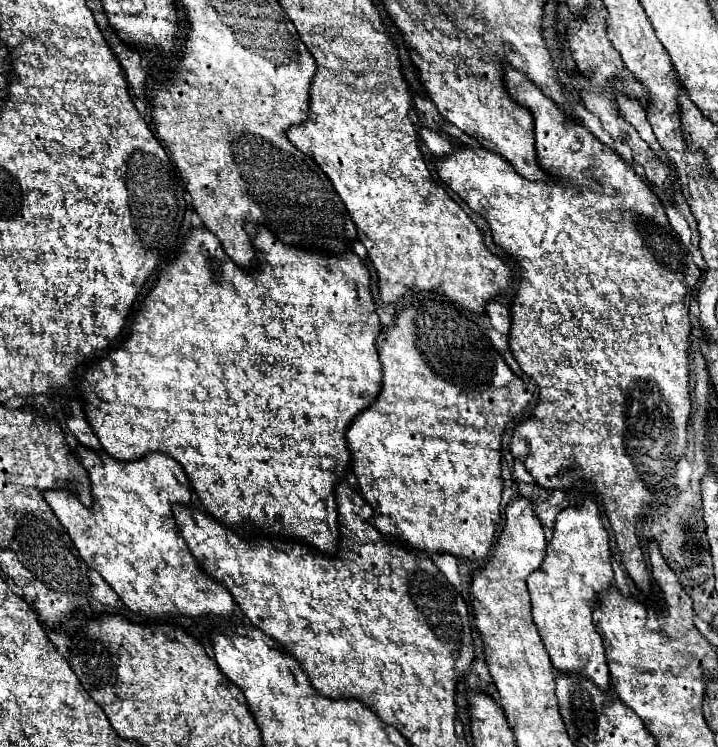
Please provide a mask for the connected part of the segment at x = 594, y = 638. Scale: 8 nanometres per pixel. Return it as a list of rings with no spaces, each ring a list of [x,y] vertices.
[[[587,496],[581,506],[567,506],[557,514],[553,540],[547,544],[547,556],[539,570],[531,572],[527,578],[533,624],[539,630],[553,666],[565,674],[573,672],[587,676],[605,692],[611,690],[609,668],[601,636],[591,620],[591,608],[595,606],[597,594],[613,584],[609,558],[611,552],[607,532],[601,524],[595,500]]]

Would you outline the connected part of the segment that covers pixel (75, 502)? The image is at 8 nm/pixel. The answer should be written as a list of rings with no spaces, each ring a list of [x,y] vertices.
[[[77,444],[75,450],[79,454],[83,468],[89,472],[91,478],[91,496],[93,496],[91,508],[85,508],[81,500],[71,490],[65,488],[47,490],[43,492],[43,498],[51,506],[63,528],[69,532],[81,558],[103,576],[103,580],[117,592],[121,602],[133,612],[139,612],[149,618],[177,616],[177,614],[191,618],[205,614],[231,616],[235,608],[231,594],[223,584],[217,584],[201,570],[199,562],[191,556],[187,542],[183,540],[171,512],[171,504],[191,502],[191,484],[181,464],[163,452],[149,452],[141,460],[123,462],[111,458],[105,450],[91,450],[85,448],[83,444]]]

